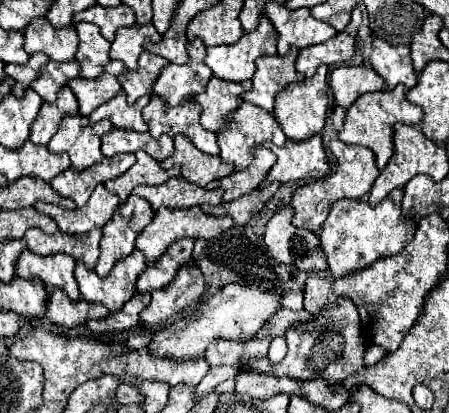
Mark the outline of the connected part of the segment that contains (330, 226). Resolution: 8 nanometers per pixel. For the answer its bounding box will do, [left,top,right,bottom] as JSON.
[319,188,415,280]

